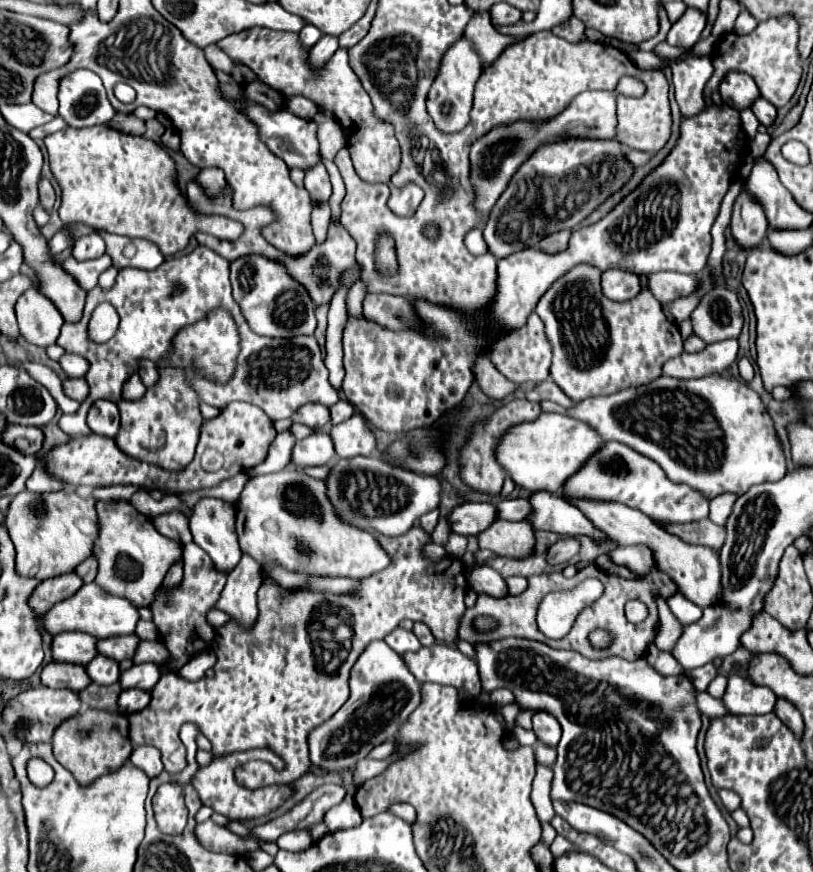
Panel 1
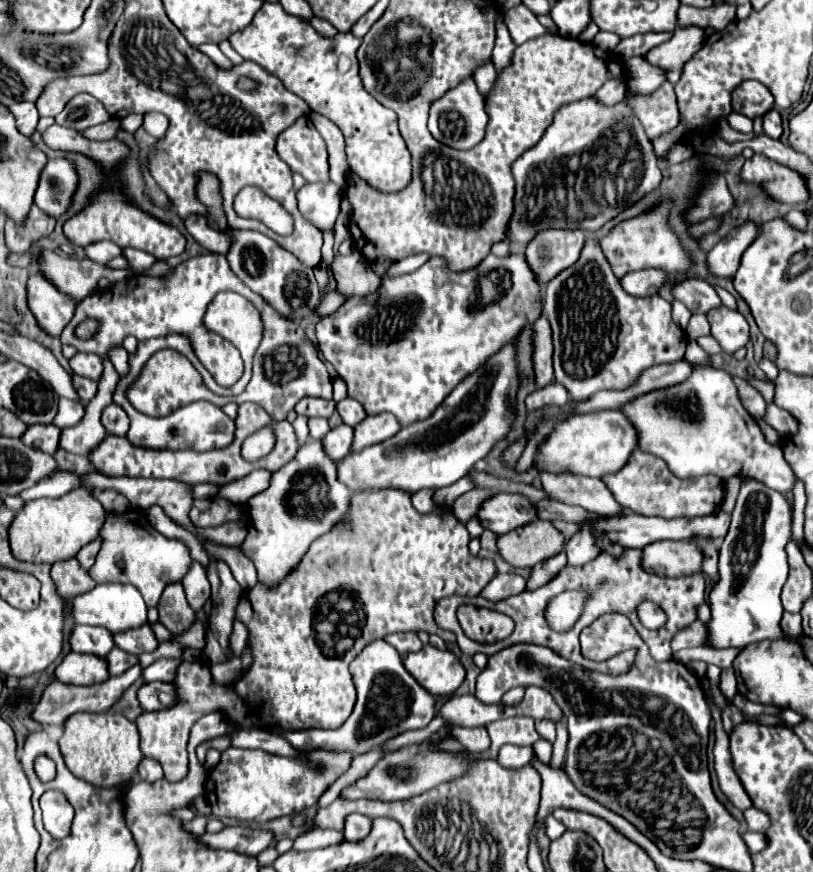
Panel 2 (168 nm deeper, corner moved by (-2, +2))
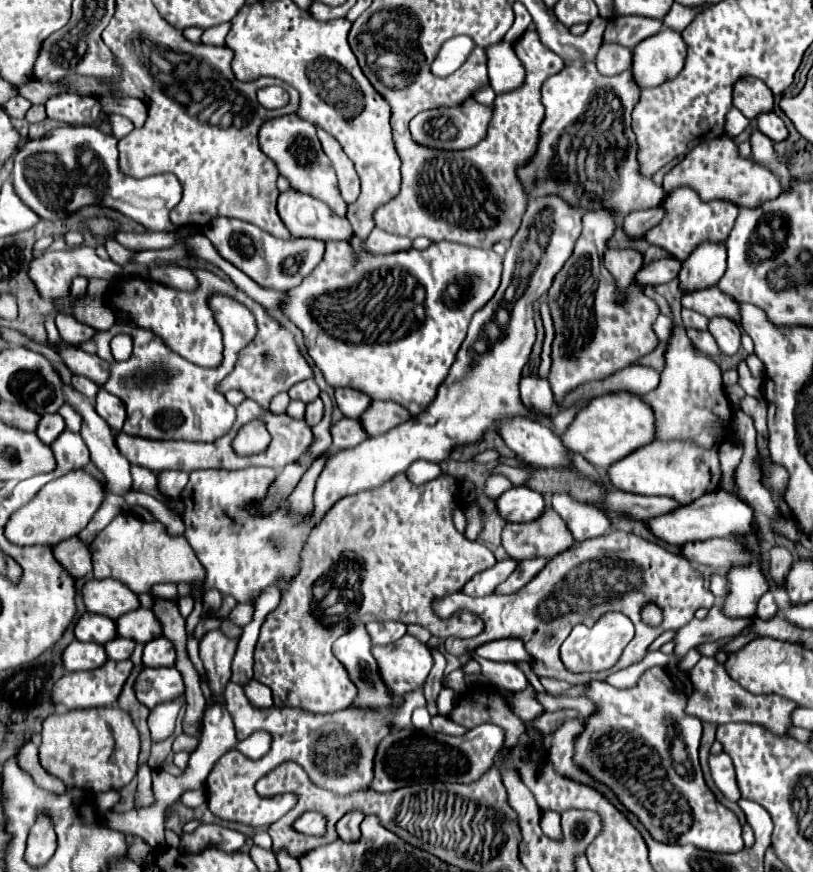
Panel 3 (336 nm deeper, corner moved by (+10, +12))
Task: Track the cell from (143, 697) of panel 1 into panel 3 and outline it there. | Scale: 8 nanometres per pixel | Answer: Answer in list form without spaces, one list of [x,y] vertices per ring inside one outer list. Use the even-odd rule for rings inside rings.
[[[144,668],[134,684],[136,698],[148,706],[154,708],[158,704],[176,700],[184,694],[184,682],[180,672],[172,668]]]

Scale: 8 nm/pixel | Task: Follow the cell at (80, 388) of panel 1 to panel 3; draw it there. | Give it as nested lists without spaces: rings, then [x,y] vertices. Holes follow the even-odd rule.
[[[72,376],[72,384],[74,384],[74,388],[76,388],[80,394],[88,396],[90,400],[94,400],[96,394],[98,394],[98,390],[100,390],[100,386],[96,386],[96,384],[94,384],[90,378],[86,378],[86,376]]]

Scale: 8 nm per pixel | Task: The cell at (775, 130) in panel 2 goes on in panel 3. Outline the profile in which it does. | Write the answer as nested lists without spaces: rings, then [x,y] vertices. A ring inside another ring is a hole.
[[[774,112],[760,114],[760,118],[756,118],[756,122],[758,122],[760,132],[766,134],[772,142],[782,142],[788,138],[788,128],[784,126],[784,122]]]

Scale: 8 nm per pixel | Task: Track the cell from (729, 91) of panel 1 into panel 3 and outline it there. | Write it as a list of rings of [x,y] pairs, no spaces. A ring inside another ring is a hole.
[[[740,78],[734,86],[734,106],[750,120],[764,112],[772,112],[774,94],[758,78]]]

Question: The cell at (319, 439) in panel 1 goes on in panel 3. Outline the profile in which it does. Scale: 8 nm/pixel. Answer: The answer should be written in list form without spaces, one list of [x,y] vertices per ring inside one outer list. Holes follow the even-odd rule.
[[[342,418],[340,422],[332,424],[332,448],[334,450],[342,450],[342,448],[354,448],[358,446],[362,440],[370,438],[370,434],[362,428],[360,420],[352,420],[352,418]]]

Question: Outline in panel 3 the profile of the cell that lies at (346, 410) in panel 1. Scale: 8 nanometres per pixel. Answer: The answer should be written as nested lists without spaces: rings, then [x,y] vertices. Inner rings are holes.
[[[350,388],[336,390],[336,404],[346,418],[360,418],[368,410],[370,402],[372,398],[360,390],[350,390]]]

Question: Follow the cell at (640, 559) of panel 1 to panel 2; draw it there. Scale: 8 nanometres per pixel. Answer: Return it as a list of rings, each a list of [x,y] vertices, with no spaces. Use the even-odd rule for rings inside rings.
[[[652,542],[642,550],[642,568],[654,576],[696,574],[702,572],[702,552],[692,542]]]

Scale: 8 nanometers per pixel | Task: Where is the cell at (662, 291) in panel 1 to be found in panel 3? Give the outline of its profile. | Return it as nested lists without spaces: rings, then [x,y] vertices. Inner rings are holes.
[[[716,286],[682,296],[682,308],[696,310],[696,312],[704,314],[706,318],[726,316],[732,322],[740,324],[740,306],[738,306],[738,302],[728,294],[722,294]]]

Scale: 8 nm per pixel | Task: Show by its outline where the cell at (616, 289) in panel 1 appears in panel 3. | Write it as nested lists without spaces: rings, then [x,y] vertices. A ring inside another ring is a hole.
[[[664,258],[664,260],[656,260],[648,266],[644,266],[642,270],[638,270],[638,284],[644,286],[654,286],[654,284],[666,284],[670,280],[674,280],[678,276],[682,268],[682,262],[676,258]]]

